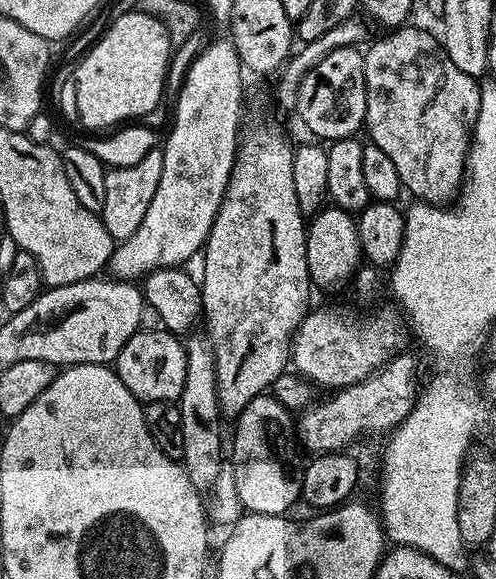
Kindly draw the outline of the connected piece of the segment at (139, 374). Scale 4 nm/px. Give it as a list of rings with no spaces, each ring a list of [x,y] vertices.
[[[165,329],[146,330],[137,331],[126,342],[124,349],[120,349],[116,360],[120,381],[124,381],[124,385],[137,399],[146,403],[181,400],[186,376],[186,349],[183,340]]]

